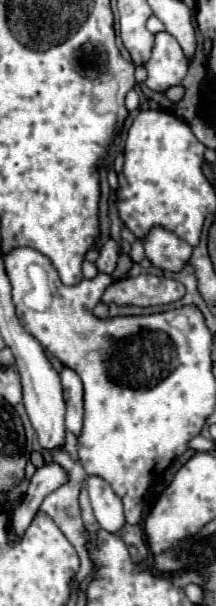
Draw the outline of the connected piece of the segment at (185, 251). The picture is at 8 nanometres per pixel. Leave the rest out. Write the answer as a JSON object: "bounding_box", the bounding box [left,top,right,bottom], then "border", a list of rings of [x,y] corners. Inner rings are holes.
{"bounding_box":[143,227,193,273],"border":[[[153,227],[145,237],[143,245],[145,245],[147,259],[155,267],[173,273],[181,271],[189,263],[193,251],[193,247],[187,241],[179,239],[175,233],[165,231],[161,227]]]}

